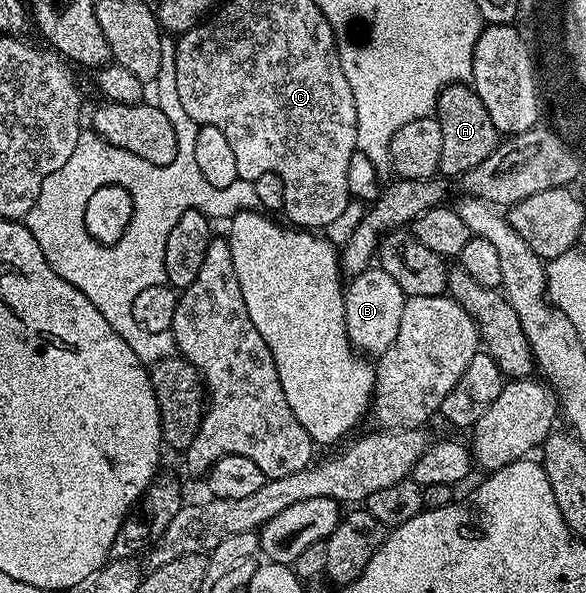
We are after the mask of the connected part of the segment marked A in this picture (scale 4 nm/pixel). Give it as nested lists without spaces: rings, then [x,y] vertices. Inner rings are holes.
[[[467,83],[446,85],[439,93],[434,116],[441,123],[441,159],[439,173],[444,178],[462,178],[464,173],[473,171],[477,163],[489,159],[489,155],[501,140],[501,135],[493,127],[493,119],[485,111],[485,103],[476,95],[474,88]]]

